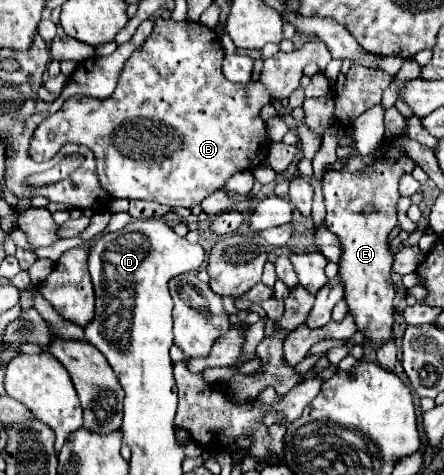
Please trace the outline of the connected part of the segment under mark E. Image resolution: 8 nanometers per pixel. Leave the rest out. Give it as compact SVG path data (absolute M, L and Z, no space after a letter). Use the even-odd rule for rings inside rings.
M390 108L386 110L386 138L384 138L384 146L380 146L374 154L370 156L352 156L350 162L338 170L338 172L330 172L322 176L322 190L324 190L324 200L326 200L326 228L330 232L336 234L336 238L340 240L340 262L338 262L338 278L344 284L344 300L348 304L348 314L354 318L358 332L374 346L382 346L390 336L392 336L392 324L394 324L394 296L396 290L392 286L392 252L386 246L386 238L388 232L398 224L396 222L396 200L398 200L398 178L404 172L412 172L412 168L416 166L412 160L404 158L398 148L394 146L394 142L404 134L404 116L396 110ZM366 204L374 204L376 208L380 208L374 214L364 216L362 208Z

